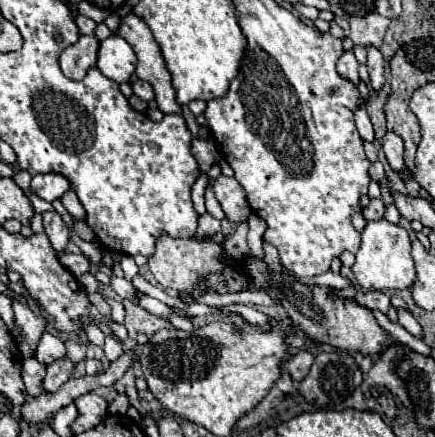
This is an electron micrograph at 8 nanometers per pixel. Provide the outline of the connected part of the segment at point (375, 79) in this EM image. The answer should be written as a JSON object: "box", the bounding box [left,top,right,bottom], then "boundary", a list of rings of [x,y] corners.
{"box":[368,46,384,92],"boundary":[[[370,46],[368,48],[368,72],[370,72],[370,86],[374,92],[380,92],[382,84],[384,84],[384,58],[380,54],[378,48]]]}

